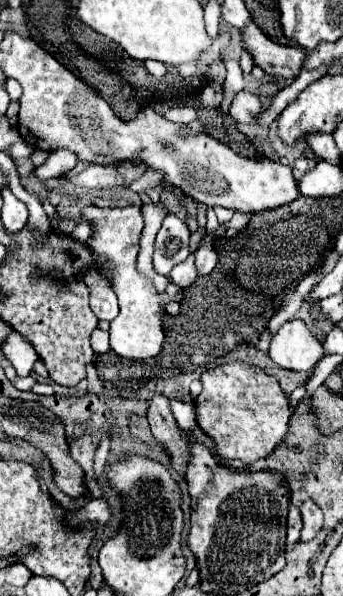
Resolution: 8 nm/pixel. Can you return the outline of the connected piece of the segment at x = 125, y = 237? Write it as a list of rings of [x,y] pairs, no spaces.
[[[87,205],[81,209],[81,221],[87,221],[91,227],[91,237],[87,247],[91,249],[95,261],[105,271],[111,271],[111,285],[119,299],[119,315],[111,321],[111,349],[125,359],[145,361],[155,357],[161,351],[163,343],[163,309],[159,295],[135,269],[135,259],[139,253],[139,235],[143,229],[141,207],[93,207]]]

